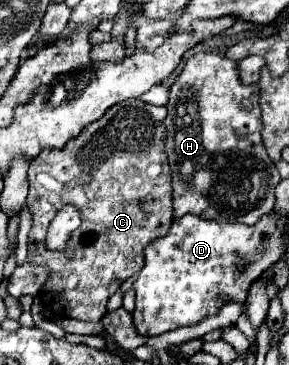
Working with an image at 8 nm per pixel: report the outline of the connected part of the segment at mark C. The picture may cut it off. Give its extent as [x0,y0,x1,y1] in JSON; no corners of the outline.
[28,99,172,323]

